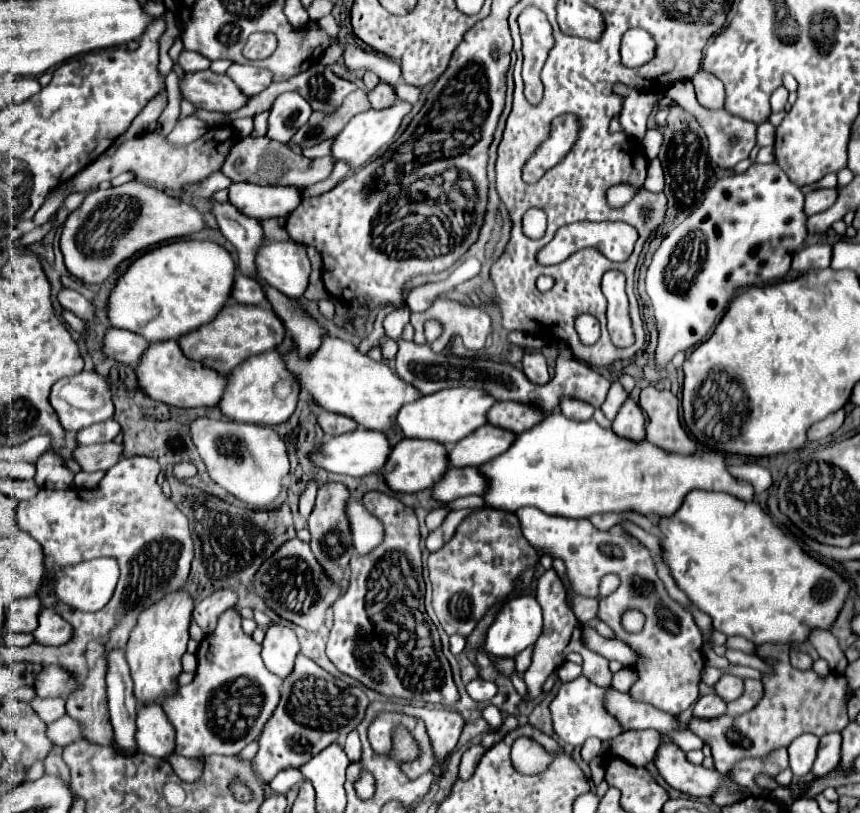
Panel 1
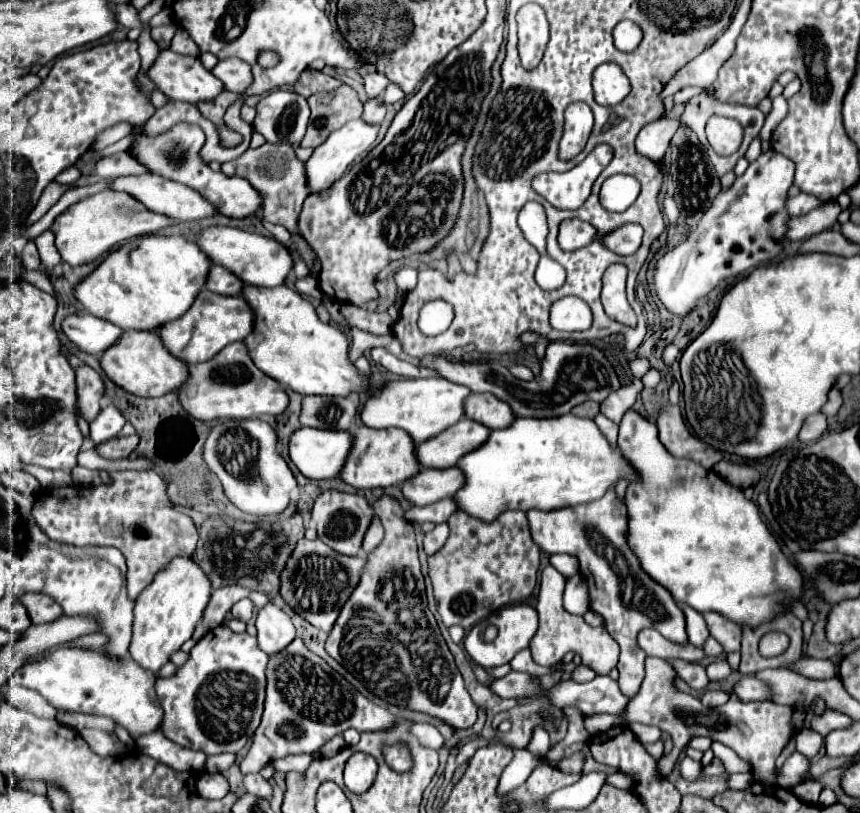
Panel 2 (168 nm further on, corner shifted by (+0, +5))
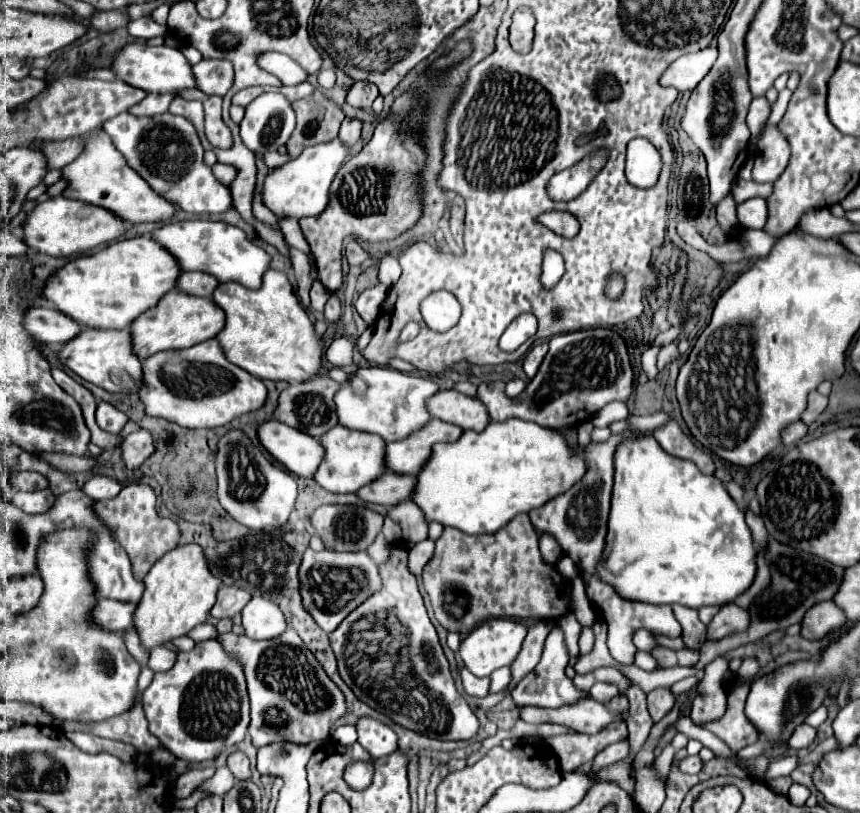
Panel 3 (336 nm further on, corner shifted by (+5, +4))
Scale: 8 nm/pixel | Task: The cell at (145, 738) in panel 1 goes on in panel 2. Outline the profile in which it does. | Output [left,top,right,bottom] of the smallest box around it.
[13,648,163,740]

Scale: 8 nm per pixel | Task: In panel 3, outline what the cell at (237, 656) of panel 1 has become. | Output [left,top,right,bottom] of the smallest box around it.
[142,639,250,763]

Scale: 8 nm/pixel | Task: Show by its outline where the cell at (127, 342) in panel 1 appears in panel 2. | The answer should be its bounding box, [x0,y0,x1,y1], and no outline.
[61,312,123,356]

